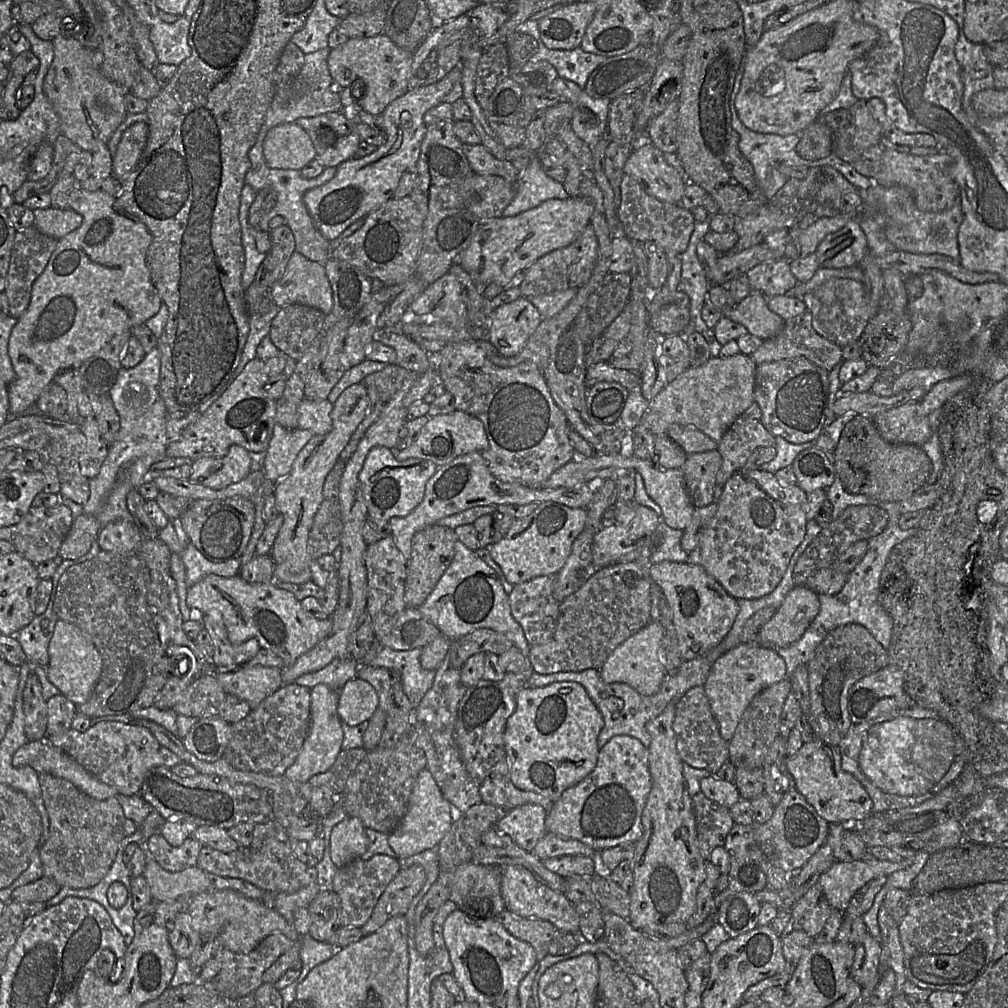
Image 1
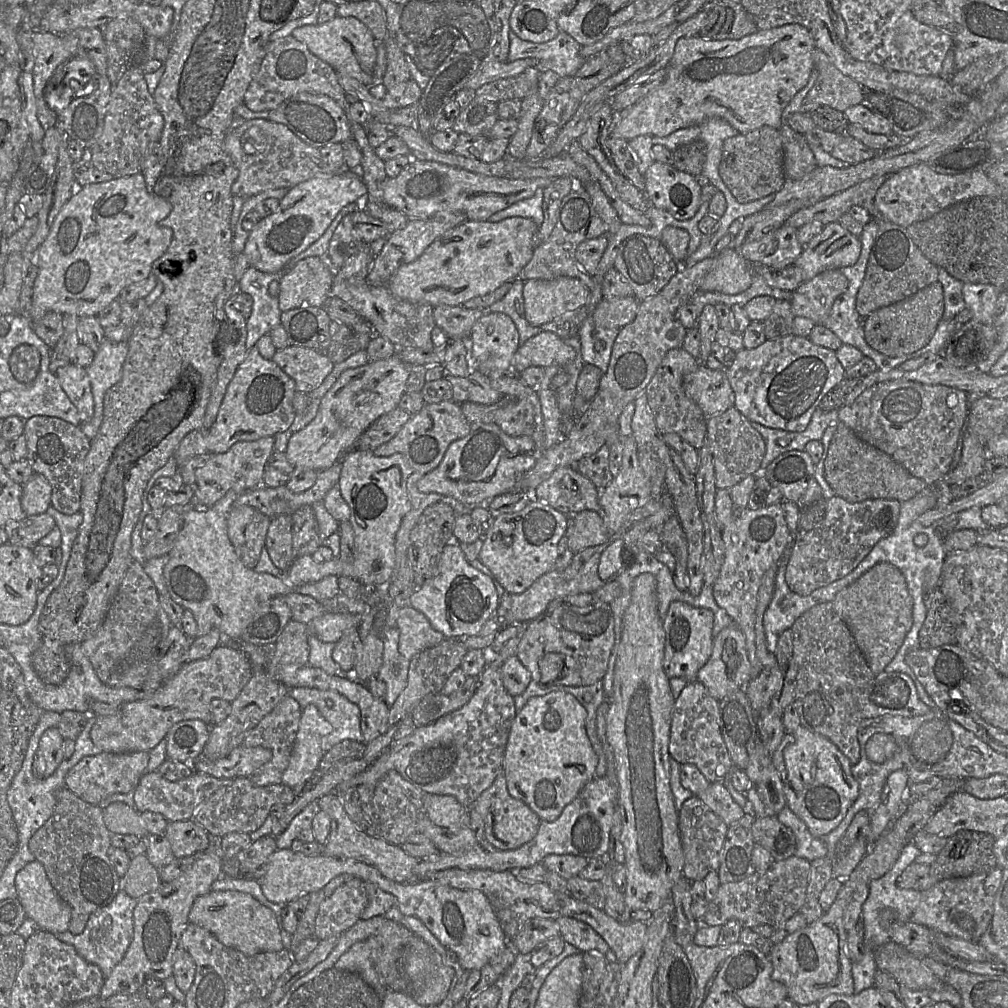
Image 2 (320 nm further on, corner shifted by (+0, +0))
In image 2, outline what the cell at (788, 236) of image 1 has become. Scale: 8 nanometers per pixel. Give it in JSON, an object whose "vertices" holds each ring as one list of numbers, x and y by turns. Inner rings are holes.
{"vertices":[[916,164,888,176,875,194,875,205,888,221,907,228,940,211,975,197,1003,197,1003,190,984,172,944,175,927,164]]}

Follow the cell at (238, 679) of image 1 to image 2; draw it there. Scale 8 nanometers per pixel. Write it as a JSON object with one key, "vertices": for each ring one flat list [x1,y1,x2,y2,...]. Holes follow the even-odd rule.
{"vertices":[[218,645,205,658,186,661,175,675,166,680,150,697,119,705,117,713,109,716,96,716,91,728,90,737,95,746,102,752,129,753,146,751,149,753,162,739,168,730,182,720,199,719,211,727,211,702,213,699,223,699,232,702,250,680,254,667,248,656,236,649]]}

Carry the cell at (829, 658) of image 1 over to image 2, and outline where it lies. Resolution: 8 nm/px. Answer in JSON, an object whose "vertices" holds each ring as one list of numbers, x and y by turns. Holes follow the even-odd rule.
{"vertices":[[832,602,812,607,795,621,791,629,793,658,798,666,794,702,801,725,827,737,852,765,856,764,860,759,858,728,864,719,858,699,875,675]]}

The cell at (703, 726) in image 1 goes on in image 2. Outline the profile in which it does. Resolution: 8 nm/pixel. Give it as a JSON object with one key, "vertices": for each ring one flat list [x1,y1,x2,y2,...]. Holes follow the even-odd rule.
{"vertices":[[698,679,688,682,679,697,675,700,670,727,668,751,670,756,679,763,694,764,710,783,723,783,727,774,730,771,733,772,737,768,733,765,721,728,719,700,715,699]]}

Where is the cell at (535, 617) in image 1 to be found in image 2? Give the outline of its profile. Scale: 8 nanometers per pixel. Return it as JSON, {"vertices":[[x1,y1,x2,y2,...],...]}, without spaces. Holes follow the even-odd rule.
{"vertices":[[488,664,485,667,468,703,393,743,365,771,342,782,336,790,357,786,361,801,366,803,377,782,390,770,396,770,424,793,451,795,465,807,471,807,504,771,506,745,517,714,514,697,503,685,501,666]]}

